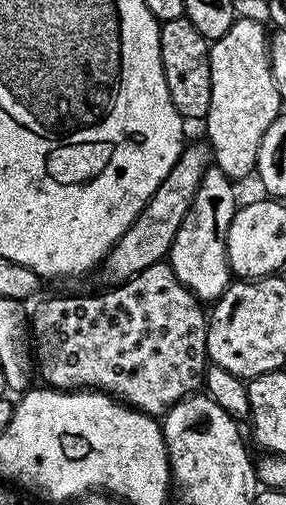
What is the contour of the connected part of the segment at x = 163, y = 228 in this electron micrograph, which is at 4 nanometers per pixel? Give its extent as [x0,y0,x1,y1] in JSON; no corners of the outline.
[100,142,212,285]

